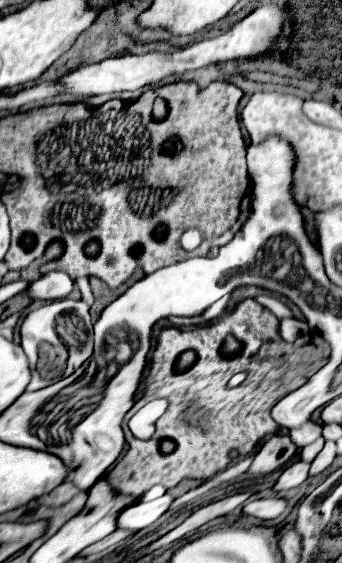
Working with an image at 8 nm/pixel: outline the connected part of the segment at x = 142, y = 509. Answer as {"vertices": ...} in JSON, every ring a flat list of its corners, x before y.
{"vertices":[[165,494,153,502,135,502,129,508,125,508,119,518,117,518,117,528,123,530,143,530,147,526,151,526,173,502,173,496]]}

